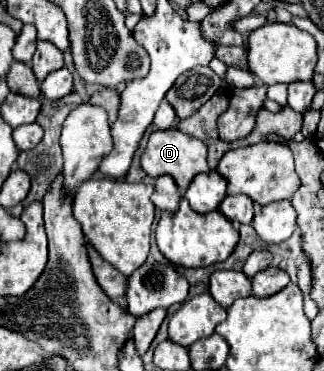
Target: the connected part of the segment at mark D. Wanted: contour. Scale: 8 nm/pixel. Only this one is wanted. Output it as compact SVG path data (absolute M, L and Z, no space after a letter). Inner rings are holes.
M175 128L171 130L157 130L149 136L149 144L141 156L141 166L143 170L151 176L151 178L157 178L157 176L163 176L163 174L169 174L175 184L179 186L181 192L187 190L187 186L191 184L191 180L201 174L201 172L209 172L209 166L207 166L207 146L203 146L203 142L199 142L199 138L191 138Z

